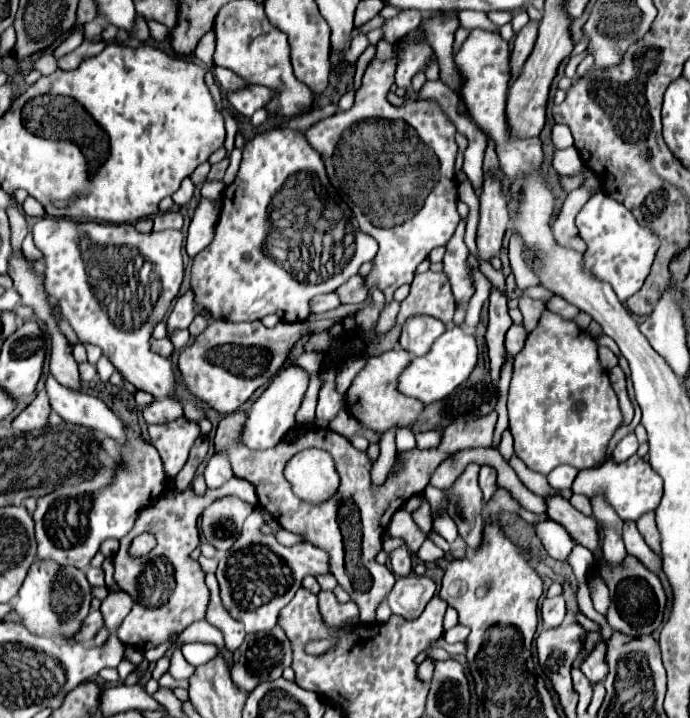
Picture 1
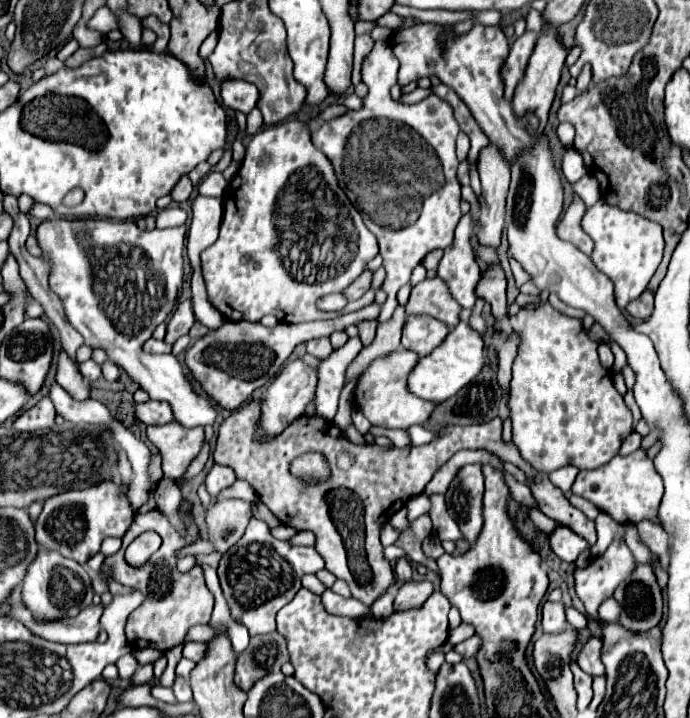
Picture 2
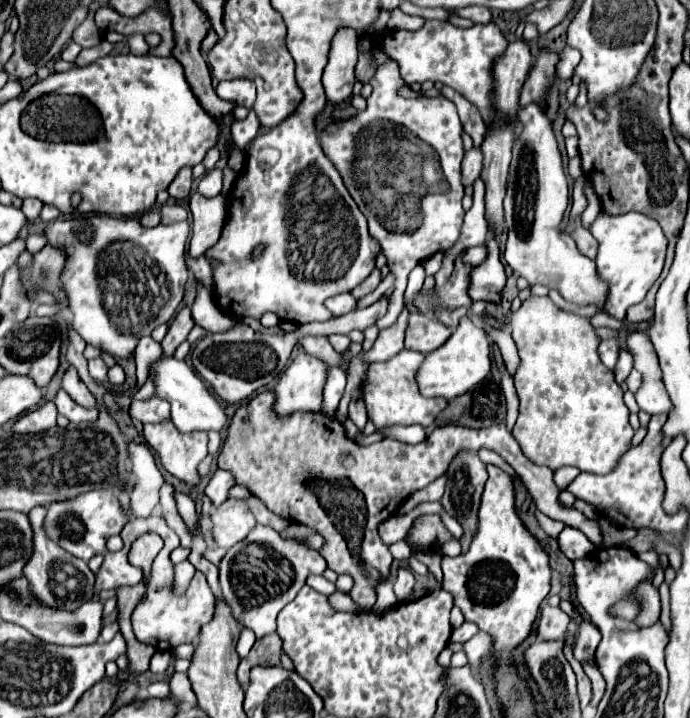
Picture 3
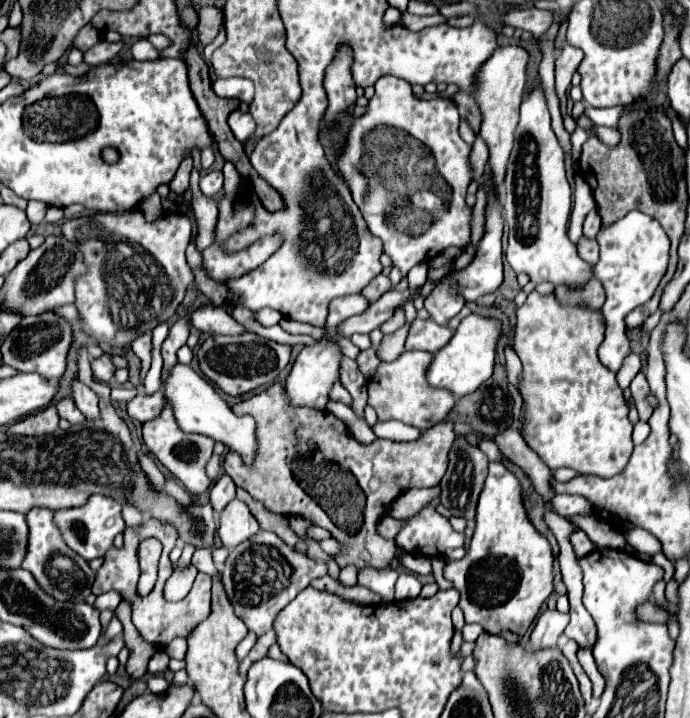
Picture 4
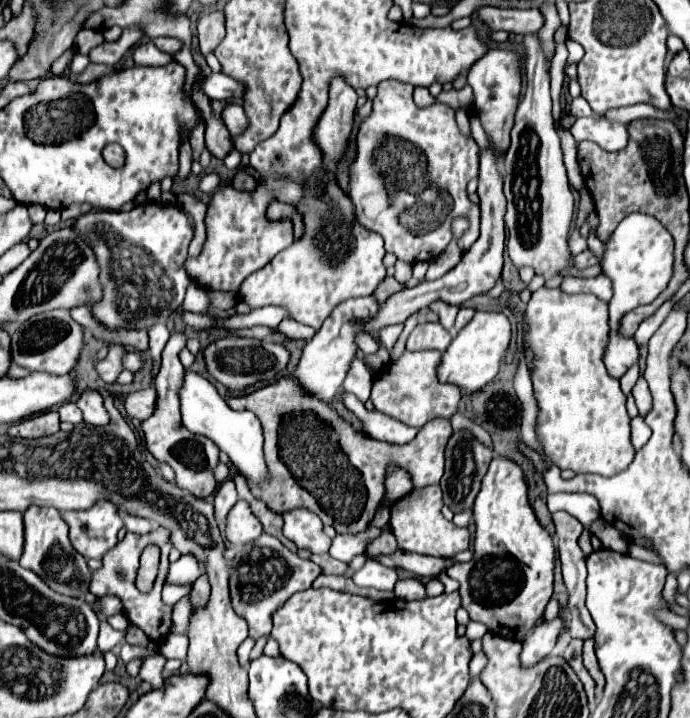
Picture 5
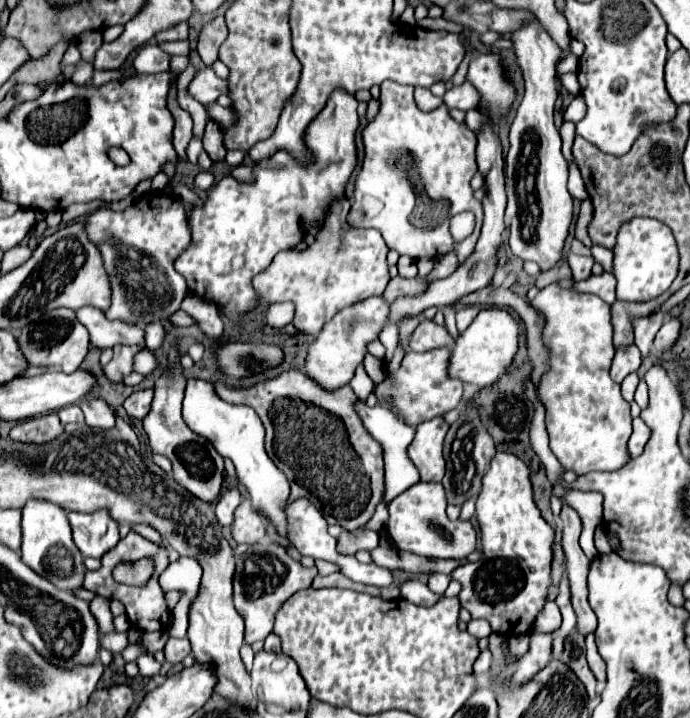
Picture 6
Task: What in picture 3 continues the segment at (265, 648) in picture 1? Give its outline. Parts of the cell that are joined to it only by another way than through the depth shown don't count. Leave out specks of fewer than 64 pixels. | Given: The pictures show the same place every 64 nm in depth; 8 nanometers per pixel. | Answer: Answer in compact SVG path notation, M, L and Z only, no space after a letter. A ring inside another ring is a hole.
M276 632L258 638L256 644L252 646L250 654L246 658L240 660L238 666L238 680L242 684L242 688L248 686L248 672L250 668L258 666L258 664L280 664L280 654L282 654L282 644L280 644L280 636Z

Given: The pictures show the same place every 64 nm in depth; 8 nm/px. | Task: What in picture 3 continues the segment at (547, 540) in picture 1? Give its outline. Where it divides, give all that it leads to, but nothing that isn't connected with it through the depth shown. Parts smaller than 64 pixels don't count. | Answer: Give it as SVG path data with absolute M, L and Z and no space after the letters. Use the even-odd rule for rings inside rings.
M564 528L562 534L558 536L558 544L560 550L570 558L570 560L578 560L588 556L588 552L594 552L596 546L576 528Z

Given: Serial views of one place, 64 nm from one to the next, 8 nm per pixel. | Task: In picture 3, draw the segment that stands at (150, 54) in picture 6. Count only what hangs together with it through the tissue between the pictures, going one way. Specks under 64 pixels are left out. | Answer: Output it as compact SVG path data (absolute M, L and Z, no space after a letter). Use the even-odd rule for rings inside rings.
M130 36L128 44L130 44L132 54L136 54L136 56L144 56L144 54L150 52L150 46L148 46L148 42L144 40L144 36Z

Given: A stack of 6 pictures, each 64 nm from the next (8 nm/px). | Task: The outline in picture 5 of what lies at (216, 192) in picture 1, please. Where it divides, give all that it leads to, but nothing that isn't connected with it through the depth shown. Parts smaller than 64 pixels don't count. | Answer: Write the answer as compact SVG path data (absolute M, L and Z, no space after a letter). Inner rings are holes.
M202 174L200 176L200 190L202 192L208 192L208 194L212 194L216 188L218 188L218 184L220 184L220 178L216 176L216 174Z

